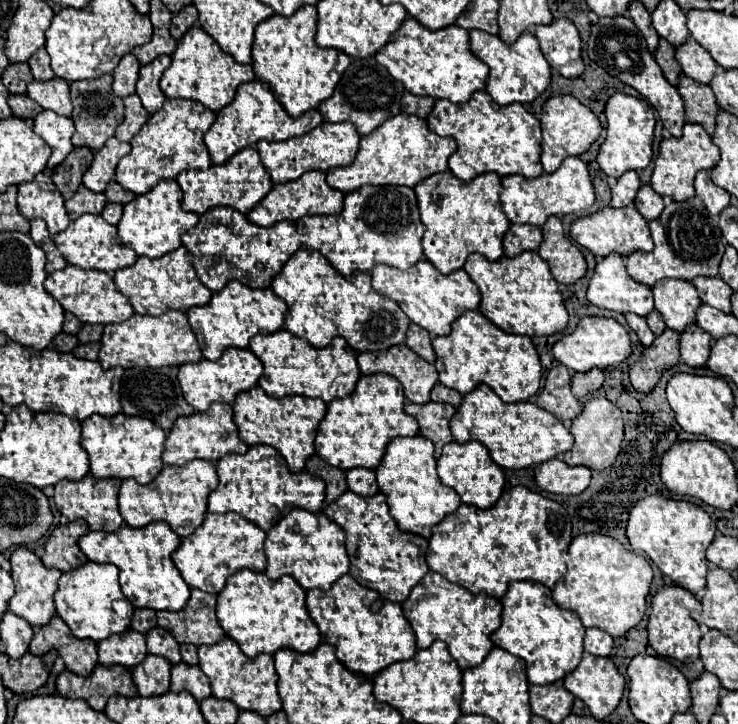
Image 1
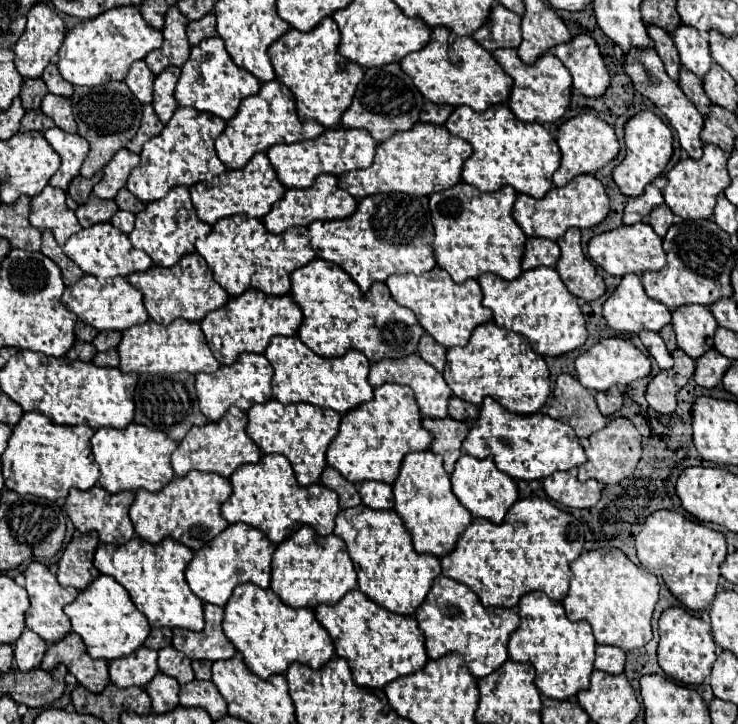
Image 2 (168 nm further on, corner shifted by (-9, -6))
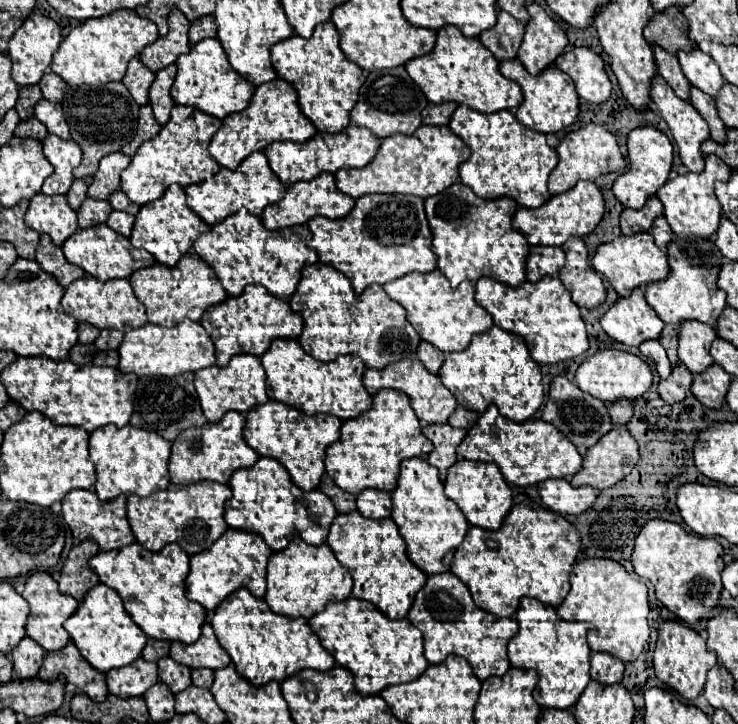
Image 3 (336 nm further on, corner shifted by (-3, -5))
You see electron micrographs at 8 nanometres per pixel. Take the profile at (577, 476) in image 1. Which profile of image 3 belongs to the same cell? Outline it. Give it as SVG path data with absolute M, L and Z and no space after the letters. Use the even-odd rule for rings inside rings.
M566 479L542 481L538 485L538 491L540 491L544 505L562 515L580 515L580 513L588 511L598 497L596 489L592 489L592 487L576 489Z

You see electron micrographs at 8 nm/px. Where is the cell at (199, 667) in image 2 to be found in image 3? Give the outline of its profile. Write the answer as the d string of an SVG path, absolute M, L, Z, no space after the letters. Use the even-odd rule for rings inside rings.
M194 669L192 671L192 683L196 685L196 687L212 687L212 683L214 683L214 671L210 671L210 669Z

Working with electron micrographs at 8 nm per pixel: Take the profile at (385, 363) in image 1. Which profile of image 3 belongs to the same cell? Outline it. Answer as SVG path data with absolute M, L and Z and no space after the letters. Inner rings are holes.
M408 357L404 361L398 361L396 365L388 365L388 369L382 369L382 371L378 371L378 369L366 369L366 373L364 373L364 387L366 387L366 391L370 395L378 393L384 387L392 387L392 389L404 391L410 397L412 409L416 411L418 419L424 421L424 423L430 423L430 425L432 423L446 423L448 417L454 413L454 409L458 405L456 399L454 399L454 395L442 385L440 377L432 375L424 367L424 363L420 359L416 359L416 357Z

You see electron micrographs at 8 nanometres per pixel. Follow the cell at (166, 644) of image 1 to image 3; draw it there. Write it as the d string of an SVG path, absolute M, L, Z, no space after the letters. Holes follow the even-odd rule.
M164 657L158 661L158 675L160 675L160 681L170 687L172 693L180 693L192 685L190 669L172 661L170 657Z

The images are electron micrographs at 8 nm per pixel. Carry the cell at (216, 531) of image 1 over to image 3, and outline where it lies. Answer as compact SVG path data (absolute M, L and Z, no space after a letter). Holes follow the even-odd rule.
M228 529L210 549L190 557L190 573L186 577L186 597L214 611L224 597L238 589L248 589L254 597L264 597L266 593L266 563L272 549L264 545L264 539L256 533Z

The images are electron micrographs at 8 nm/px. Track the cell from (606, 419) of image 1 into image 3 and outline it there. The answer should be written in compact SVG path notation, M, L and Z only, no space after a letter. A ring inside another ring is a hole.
M624 425L606 433L592 449L586 451L582 471L572 477L572 487L590 485L608 489L622 481L638 463L636 439Z

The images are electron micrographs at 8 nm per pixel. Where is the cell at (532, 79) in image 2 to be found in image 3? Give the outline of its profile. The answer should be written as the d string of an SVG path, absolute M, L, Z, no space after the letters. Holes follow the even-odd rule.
M502 61L500 63L500 71L506 79L516 81L522 87L522 95L524 101L522 105L516 109L516 119L526 125L528 129L534 129L538 133L558 133L566 127L570 127L572 123L576 123L578 117L578 93L574 87L574 81L562 73L556 65L544 69L544 73L540 73L540 77L532 77L524 65L520 65L520 61Z

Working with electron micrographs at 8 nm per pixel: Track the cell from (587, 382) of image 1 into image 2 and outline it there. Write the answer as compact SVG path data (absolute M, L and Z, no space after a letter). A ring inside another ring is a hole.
M606 390L596 394L596 404L604 416L612 416L622 408L622 390Z

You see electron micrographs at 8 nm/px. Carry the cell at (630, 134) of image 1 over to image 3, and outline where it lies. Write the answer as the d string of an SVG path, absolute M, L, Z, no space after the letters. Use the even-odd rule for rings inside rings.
M638 127L628 135L628 171L622 173L614 181L614 195L616 199L630 209L640 209L646 205L646 201L668 181L668 173L672 169L672 143L668 137L654 129L654 127Z

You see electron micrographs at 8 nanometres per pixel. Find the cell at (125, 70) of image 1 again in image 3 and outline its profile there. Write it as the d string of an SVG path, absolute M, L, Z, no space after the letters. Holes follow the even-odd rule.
M134 57L130 63L128 63L128 71L122 79L122 83L128 87L130 95L136 99L138 105L144 105L148 103L148 89L154 81L154 73L142 65L142 61L138 57Z

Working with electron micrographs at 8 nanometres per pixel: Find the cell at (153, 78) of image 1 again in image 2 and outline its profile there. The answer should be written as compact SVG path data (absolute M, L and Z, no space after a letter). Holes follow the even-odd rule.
M168 66L162 74L156 76L154 80L154 100L152 100L152 106L158 114L158 118L166 124L174 110L178 108L176 100L174 100L174 86L176 86L176 80L180 78L180 68L176 66Z

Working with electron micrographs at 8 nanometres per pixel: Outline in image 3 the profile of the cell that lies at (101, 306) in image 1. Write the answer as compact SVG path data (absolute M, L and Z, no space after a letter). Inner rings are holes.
M84 275L80 281L74 281L64 297L62 297L62 307L70 315L74 315L78 321L90 323L98 329L118 329L122 333L136 329L140 325L148 323L146 317L146 307L136 299L132 285L128 279L112 279L108 283L102 283L94 279L92 275Z

